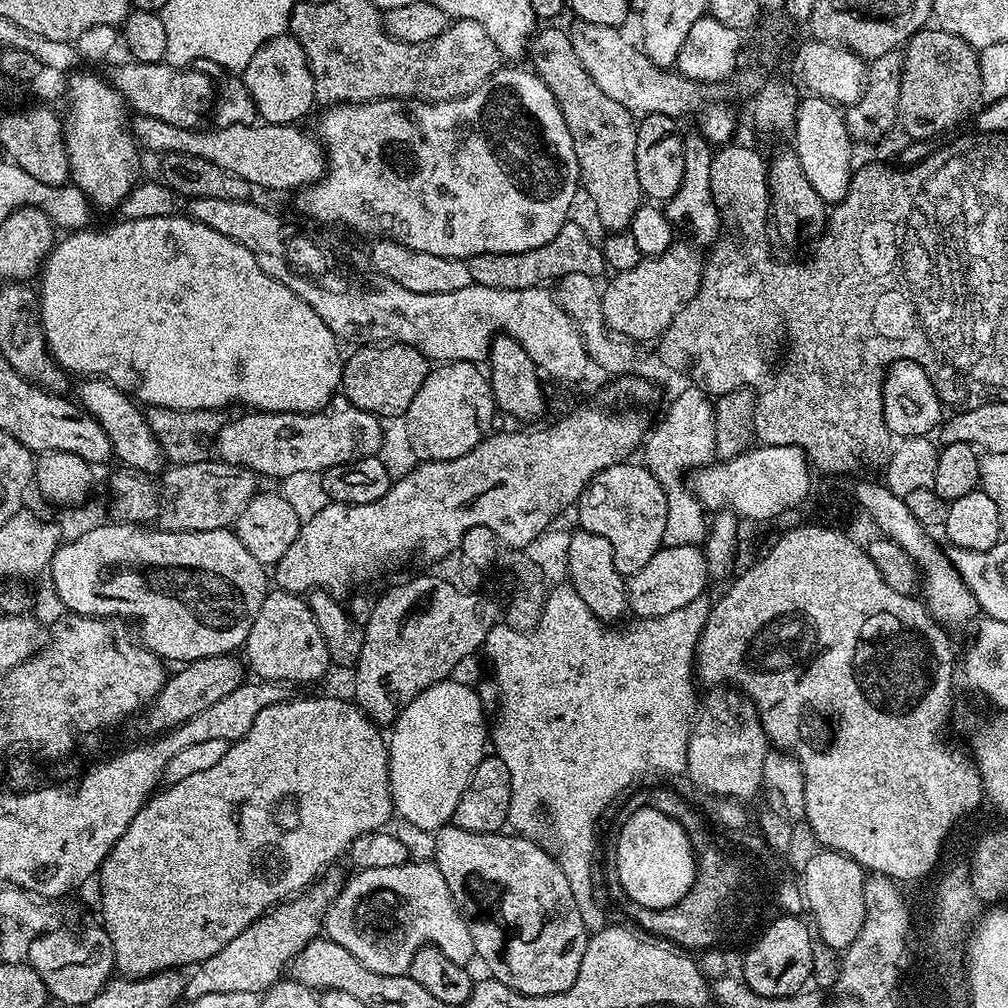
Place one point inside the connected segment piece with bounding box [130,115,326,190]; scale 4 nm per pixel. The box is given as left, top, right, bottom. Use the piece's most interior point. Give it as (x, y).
(268, 155)

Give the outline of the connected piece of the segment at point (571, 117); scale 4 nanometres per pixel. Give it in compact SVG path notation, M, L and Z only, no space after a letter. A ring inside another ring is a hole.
M544 26L533 35L530 41L531 67L542 82L554 94L558 106L562 110L562 118L570 130L570 138L574 142L574 154L578 158L580 167L580 182L583 191L588 191L592 199L592 208L600 219L600 224L608 232L623 232L631 229L634 214L642 203L642 193L638 182L638 166L634 162L634 146L636 145L637 117L622 102L614 102L610 94L602 91L602 86L590 78L586 66L582 66L582 58L574 54L571 35L556 26Z

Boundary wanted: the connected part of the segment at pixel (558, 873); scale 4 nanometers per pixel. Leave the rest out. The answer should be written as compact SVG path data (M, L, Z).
M449 822L434 833L434 863L438 866L442 878L446 878L446 886L450 886L450 894L454 898L456 908L470 930L476 956L484 959L485 966L492 971L489 972L491 979L527 996L558 994L574 986L574 978L578 978L578 966L582 966L584 953L583 943L564 944L560 931L565 928L568 932L583 933L584 919L574 902L570 882L566 882L566 874L562 874L560 863L547 847L528 839L527 836L504 835L503 831L462 830L457 824Z

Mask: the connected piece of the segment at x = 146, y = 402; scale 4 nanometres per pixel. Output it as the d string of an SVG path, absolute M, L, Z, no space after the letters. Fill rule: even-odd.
M173 214L158 218L121 219L120 224L112 224L101 232L76 230L59 241L48 253L42 265L44 281L38 288L40 312L38 320L43 327L45 342L53 359L68 374L84 372L88 376L102 376L114 386L118 386L141 405L154 408L215 408L223 409L223 404L249 404L247 407L262 412L318 412L337 395L340 375L344 372L341 345L338 337L329 331L326 322L314 314L314 310L301 296L294 294L282 282L275 280L238 242L210 230L202 222L193 220L187 214Z

